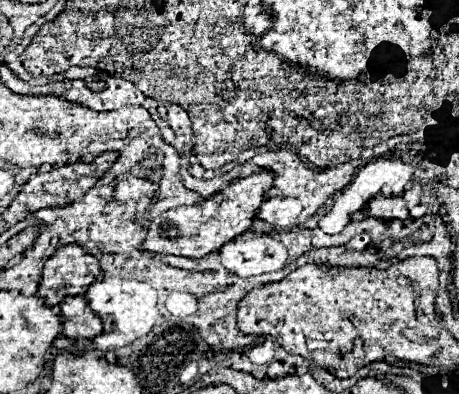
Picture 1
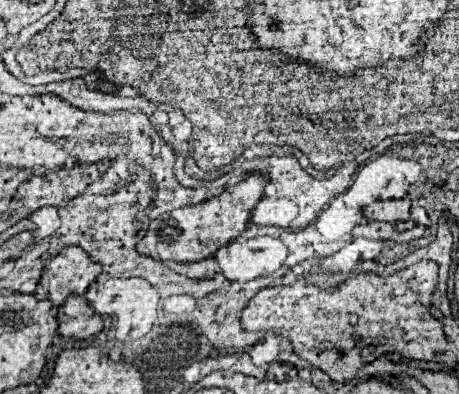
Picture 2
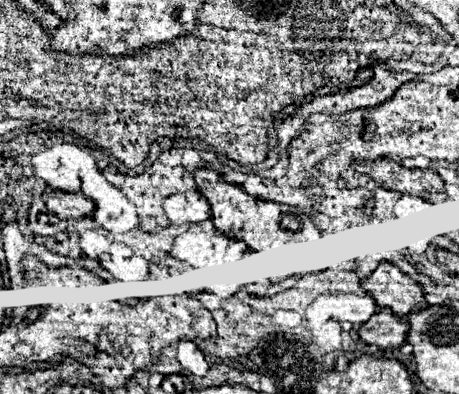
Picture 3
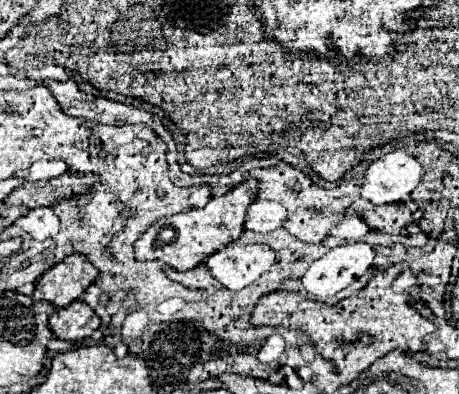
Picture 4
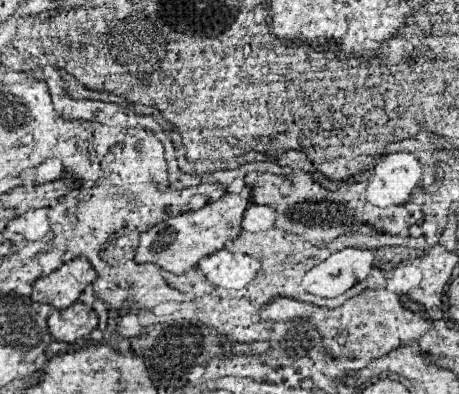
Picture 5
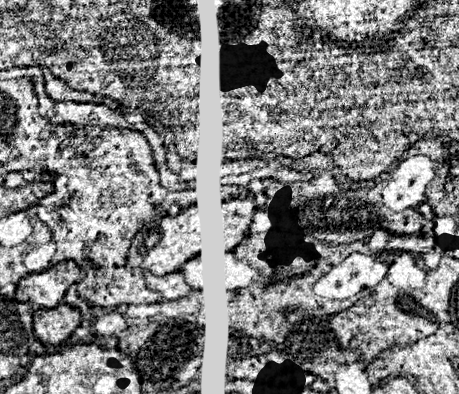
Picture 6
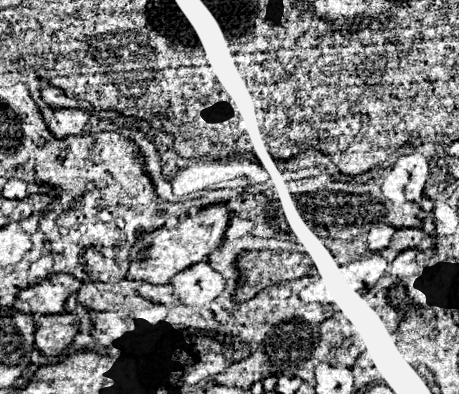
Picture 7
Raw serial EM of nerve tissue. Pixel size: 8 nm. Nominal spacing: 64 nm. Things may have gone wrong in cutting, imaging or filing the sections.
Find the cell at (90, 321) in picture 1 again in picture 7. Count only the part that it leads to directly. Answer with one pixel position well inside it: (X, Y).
(53, 333)

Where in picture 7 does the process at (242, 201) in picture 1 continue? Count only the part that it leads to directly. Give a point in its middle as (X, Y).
(164, 253)

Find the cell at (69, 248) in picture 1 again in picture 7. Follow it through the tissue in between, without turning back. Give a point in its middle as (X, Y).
(49, 298)

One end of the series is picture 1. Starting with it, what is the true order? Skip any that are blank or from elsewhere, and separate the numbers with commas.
1, 2, 3, 4, 5, 6, 7

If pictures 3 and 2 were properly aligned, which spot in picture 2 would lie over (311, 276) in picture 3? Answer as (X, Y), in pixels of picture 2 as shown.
(150, 262)

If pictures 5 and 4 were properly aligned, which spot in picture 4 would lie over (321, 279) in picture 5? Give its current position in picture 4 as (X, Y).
(321, 279)

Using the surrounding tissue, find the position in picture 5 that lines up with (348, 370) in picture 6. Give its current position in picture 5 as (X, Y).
(339, 370)

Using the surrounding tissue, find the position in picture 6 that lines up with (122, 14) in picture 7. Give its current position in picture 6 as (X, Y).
(126, 9)

